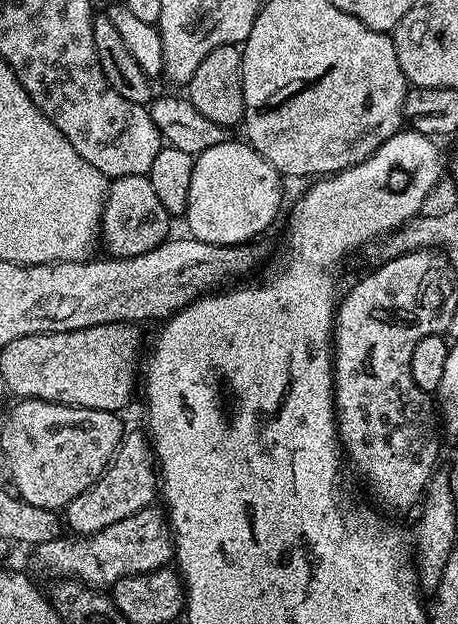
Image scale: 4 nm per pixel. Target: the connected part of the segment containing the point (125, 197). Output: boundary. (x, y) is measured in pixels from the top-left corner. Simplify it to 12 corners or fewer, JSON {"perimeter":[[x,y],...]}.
{"perimeter":[[149,177],[109,183],[101,241],[116,258],[167,241],[170,215]]}

